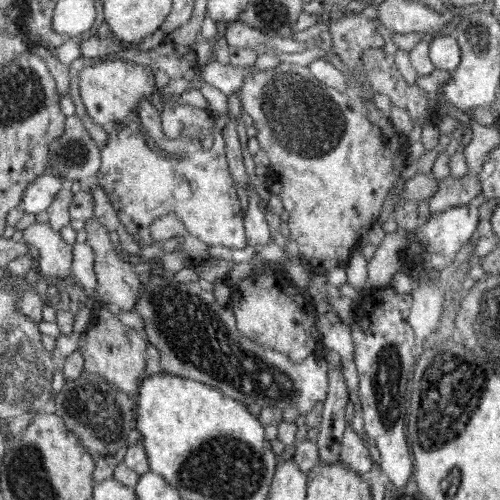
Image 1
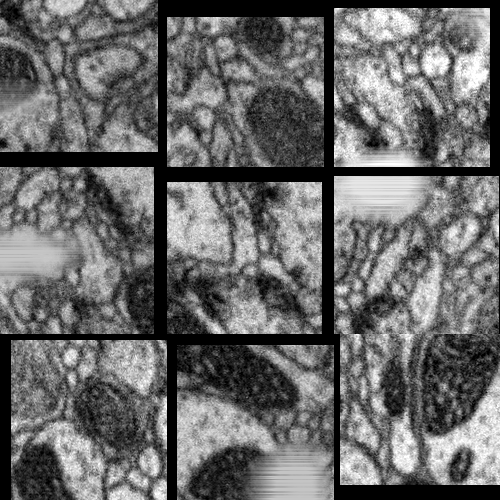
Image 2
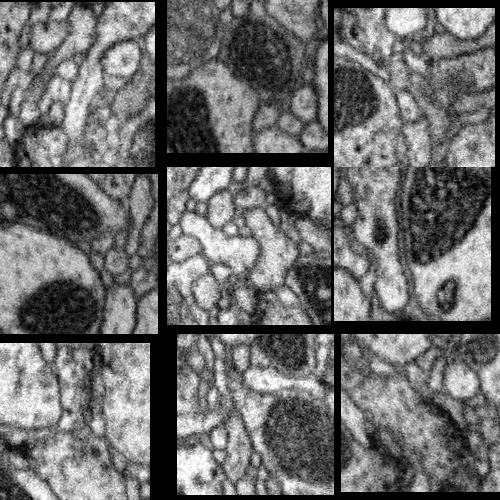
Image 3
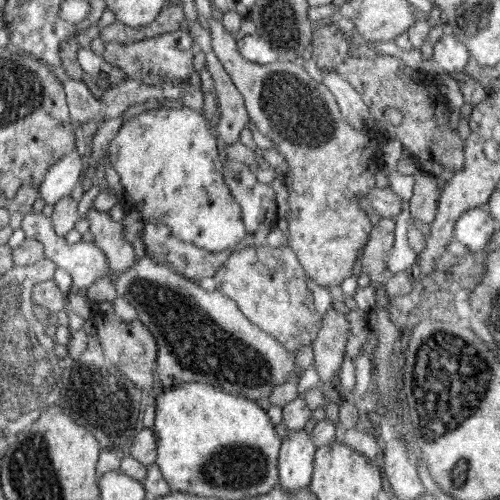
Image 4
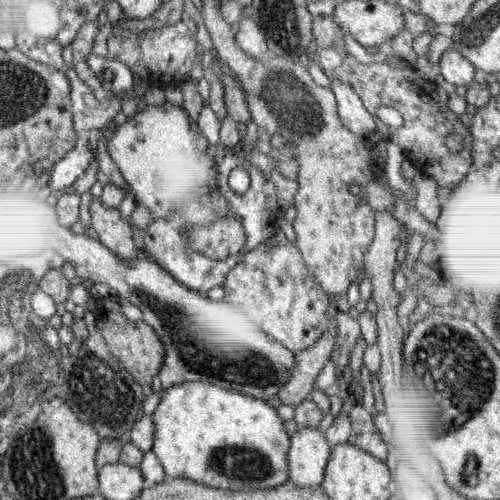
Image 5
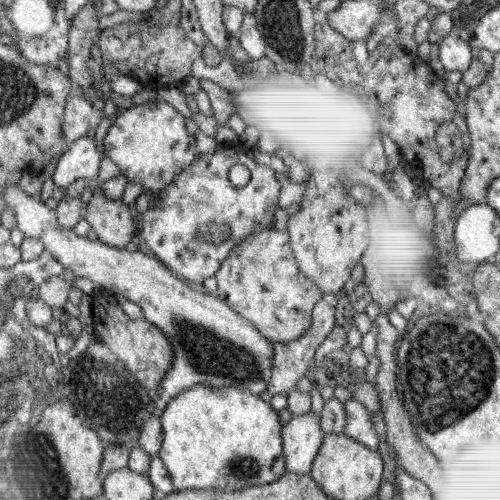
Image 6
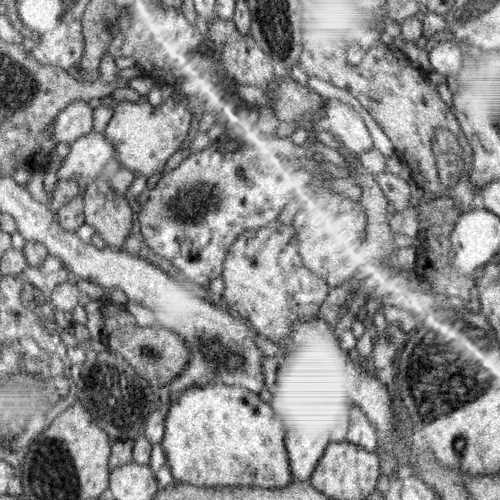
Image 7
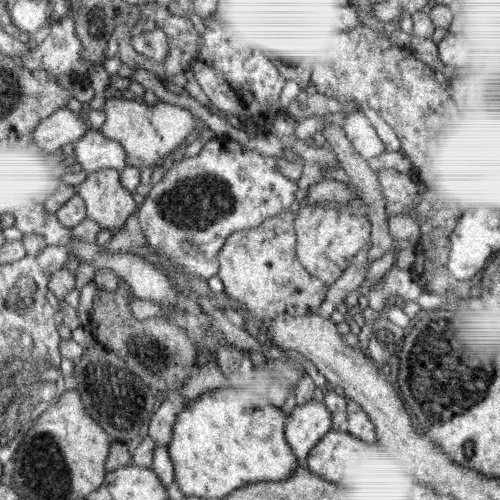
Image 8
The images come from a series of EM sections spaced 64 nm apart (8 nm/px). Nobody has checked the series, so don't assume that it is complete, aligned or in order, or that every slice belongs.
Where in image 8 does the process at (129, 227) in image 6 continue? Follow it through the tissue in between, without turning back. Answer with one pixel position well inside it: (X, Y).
(108, 203)

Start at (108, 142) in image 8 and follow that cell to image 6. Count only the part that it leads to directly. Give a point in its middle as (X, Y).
(83, 160)

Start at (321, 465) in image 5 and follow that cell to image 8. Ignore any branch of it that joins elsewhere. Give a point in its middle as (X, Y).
(310, 421)

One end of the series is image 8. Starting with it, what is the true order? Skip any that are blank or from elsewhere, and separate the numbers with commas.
8, 7, 6, 5, 4, 3, 2, 1

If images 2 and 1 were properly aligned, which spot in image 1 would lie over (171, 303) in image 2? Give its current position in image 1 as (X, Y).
(183, 288)

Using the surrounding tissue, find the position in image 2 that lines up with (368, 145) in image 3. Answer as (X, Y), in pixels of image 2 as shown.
(28, 122)

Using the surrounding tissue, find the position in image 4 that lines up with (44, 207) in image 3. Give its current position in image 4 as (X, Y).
(221, 366)

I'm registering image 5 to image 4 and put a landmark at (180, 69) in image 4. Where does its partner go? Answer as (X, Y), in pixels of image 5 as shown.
(181, 65)

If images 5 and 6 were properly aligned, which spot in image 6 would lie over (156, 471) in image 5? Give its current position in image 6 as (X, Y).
(162, 482)

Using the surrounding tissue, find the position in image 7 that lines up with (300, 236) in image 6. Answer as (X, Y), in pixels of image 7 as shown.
(306, 235)

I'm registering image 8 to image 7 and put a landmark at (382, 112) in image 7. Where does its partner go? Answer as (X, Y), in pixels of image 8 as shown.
(390, 112)

